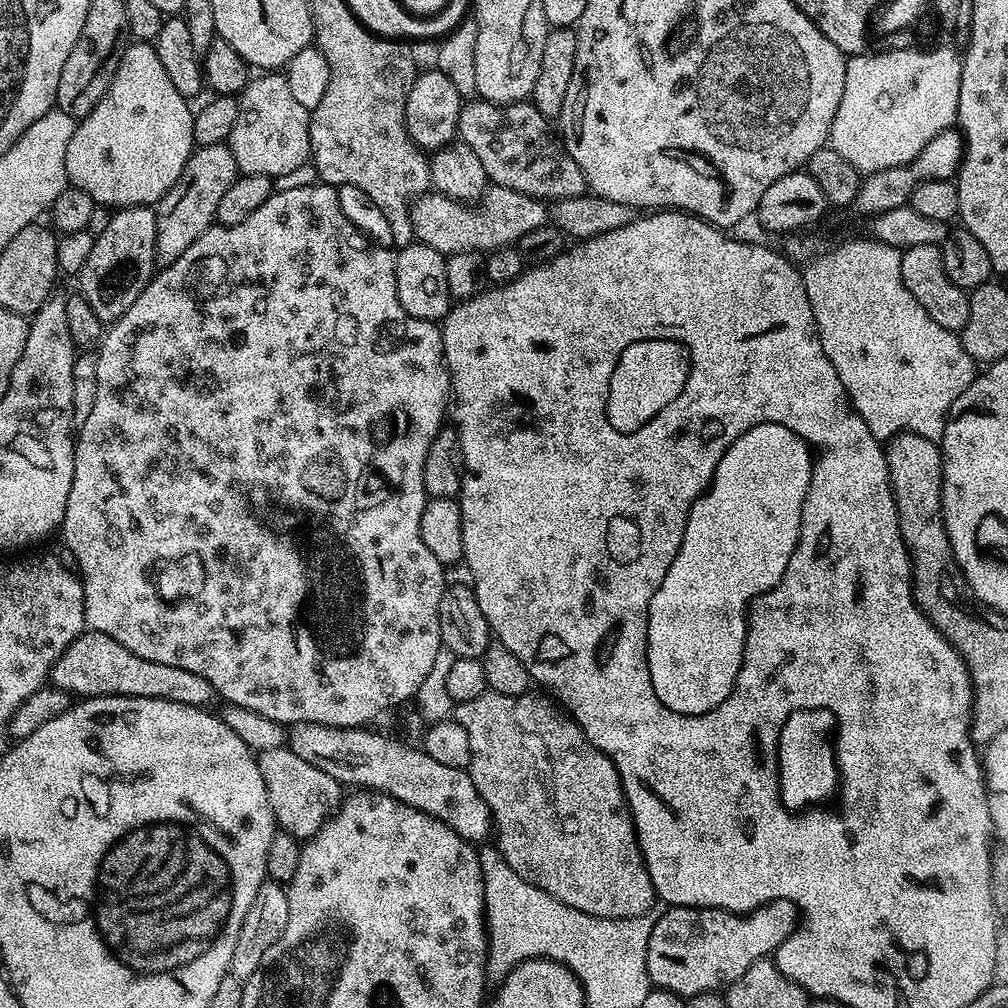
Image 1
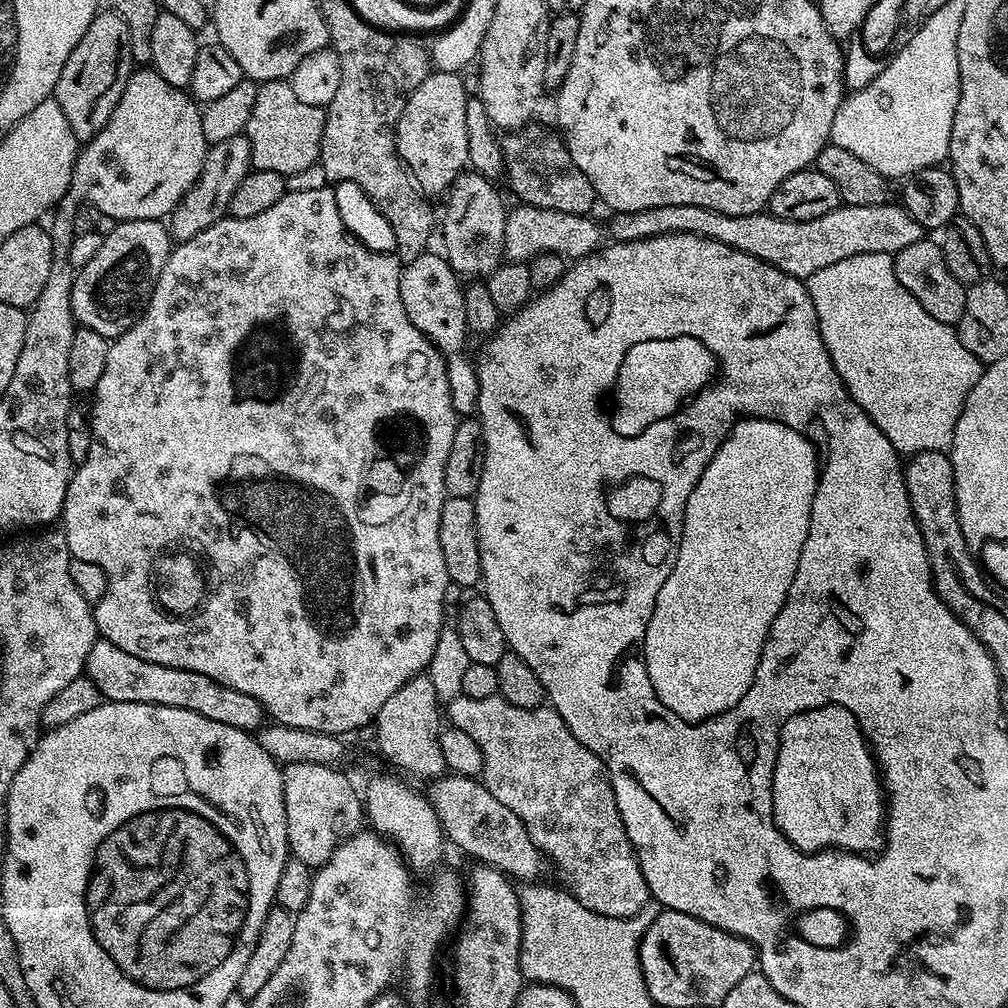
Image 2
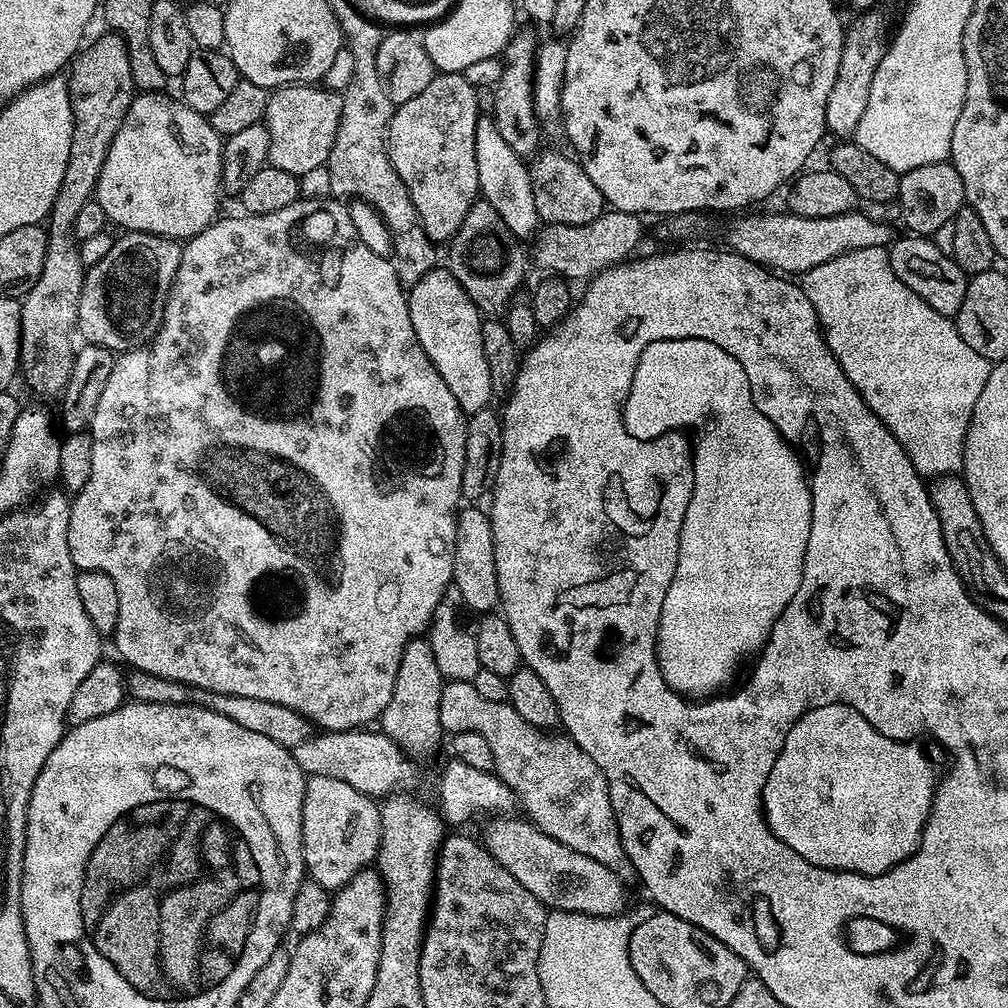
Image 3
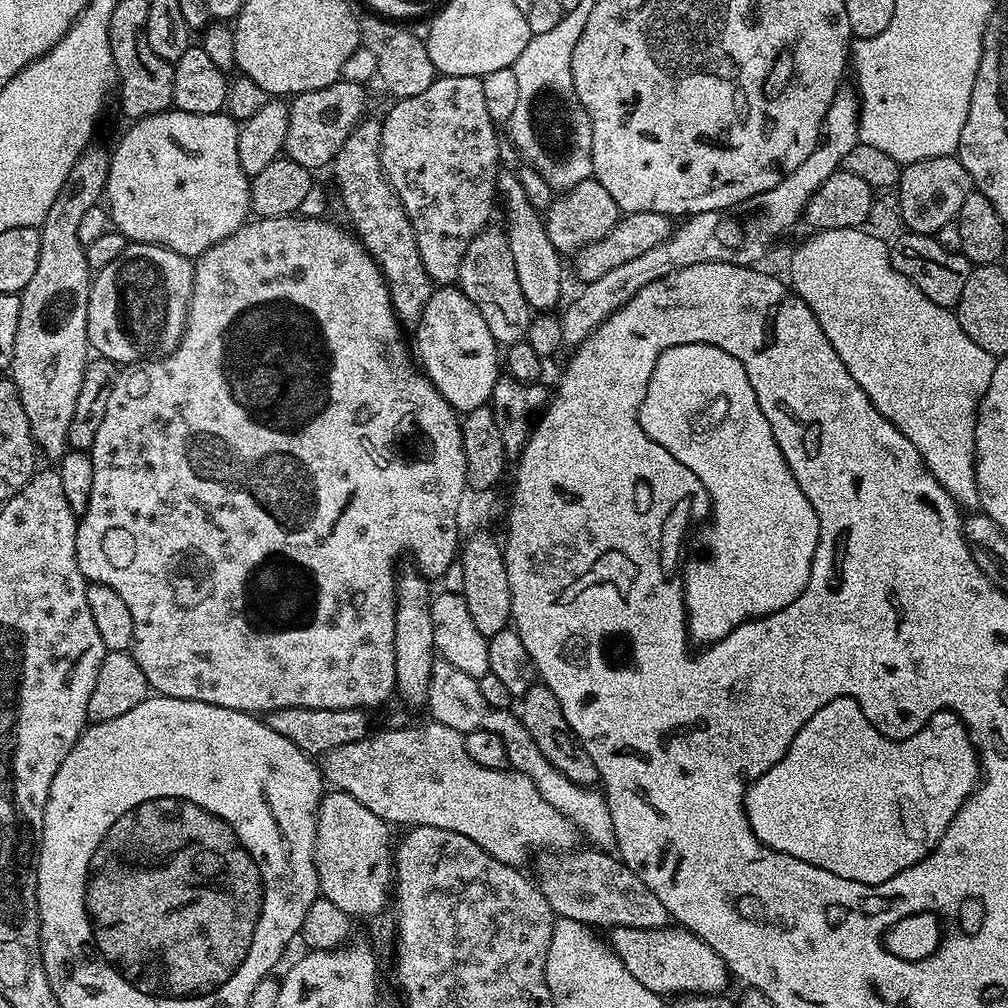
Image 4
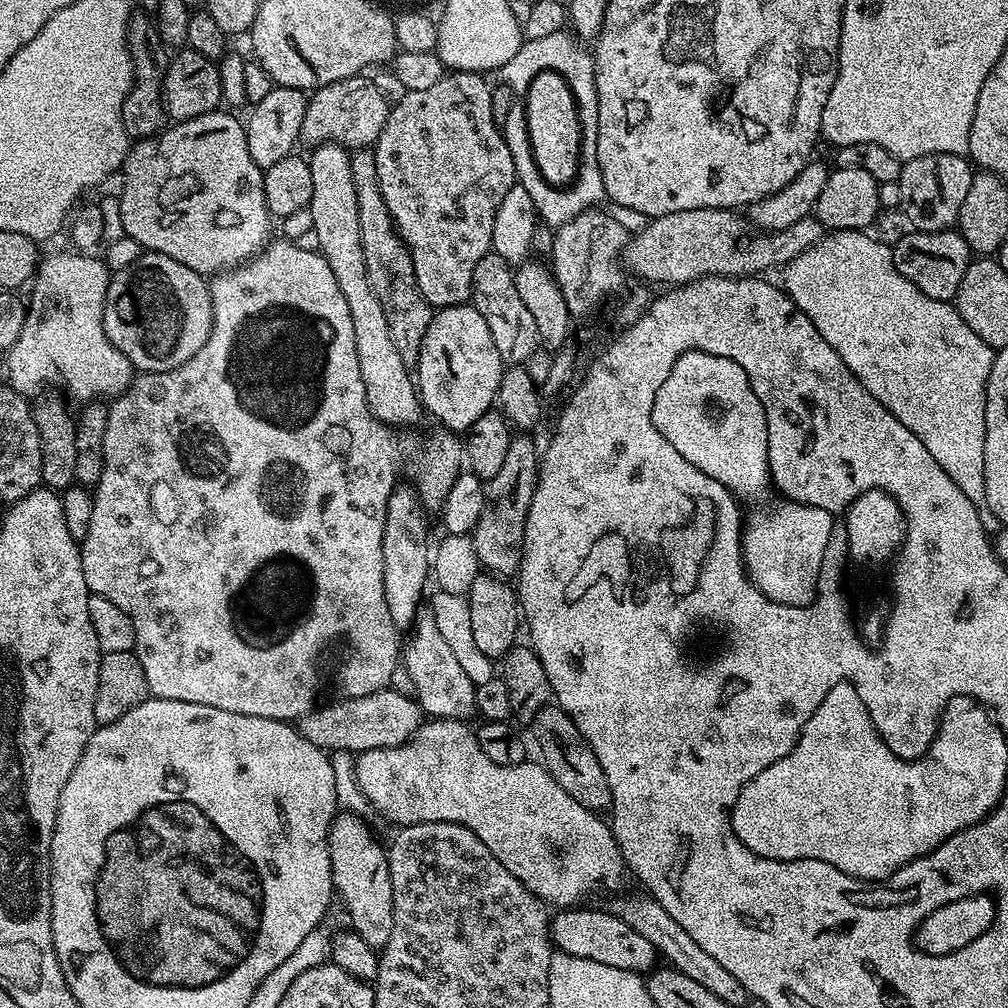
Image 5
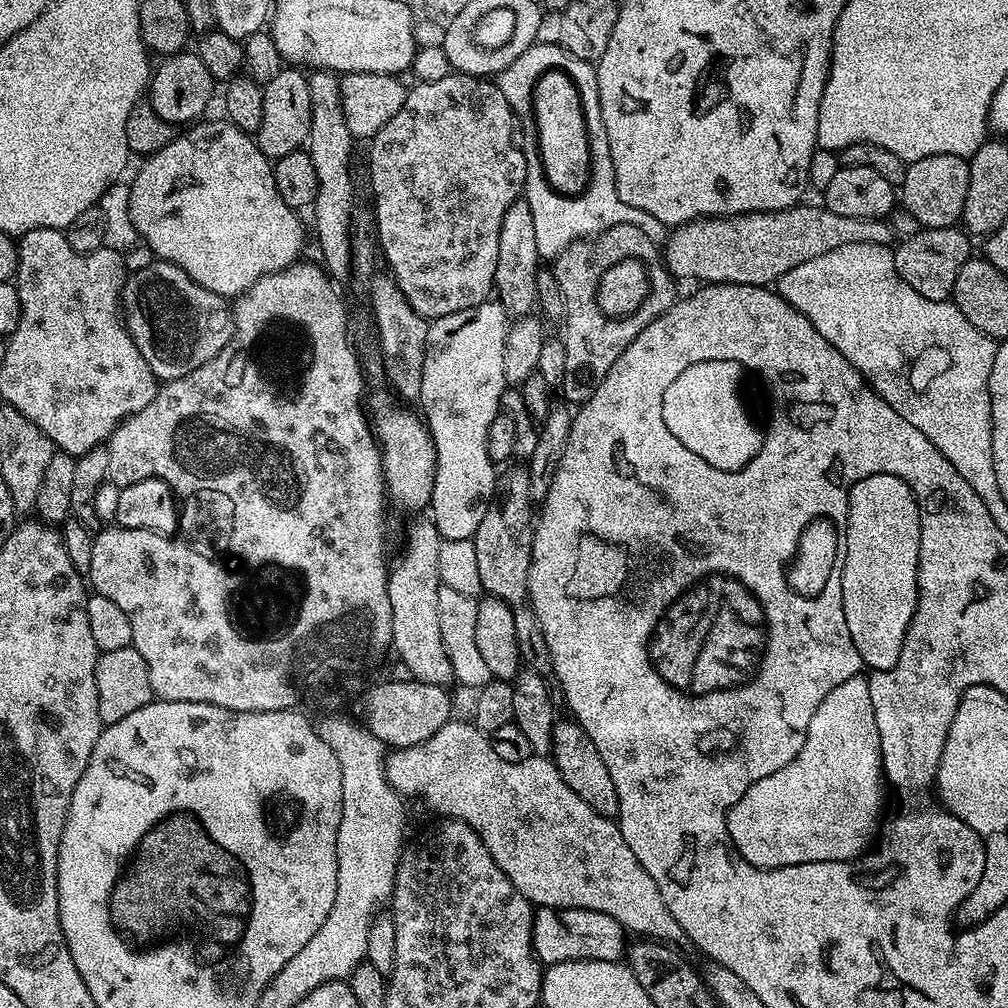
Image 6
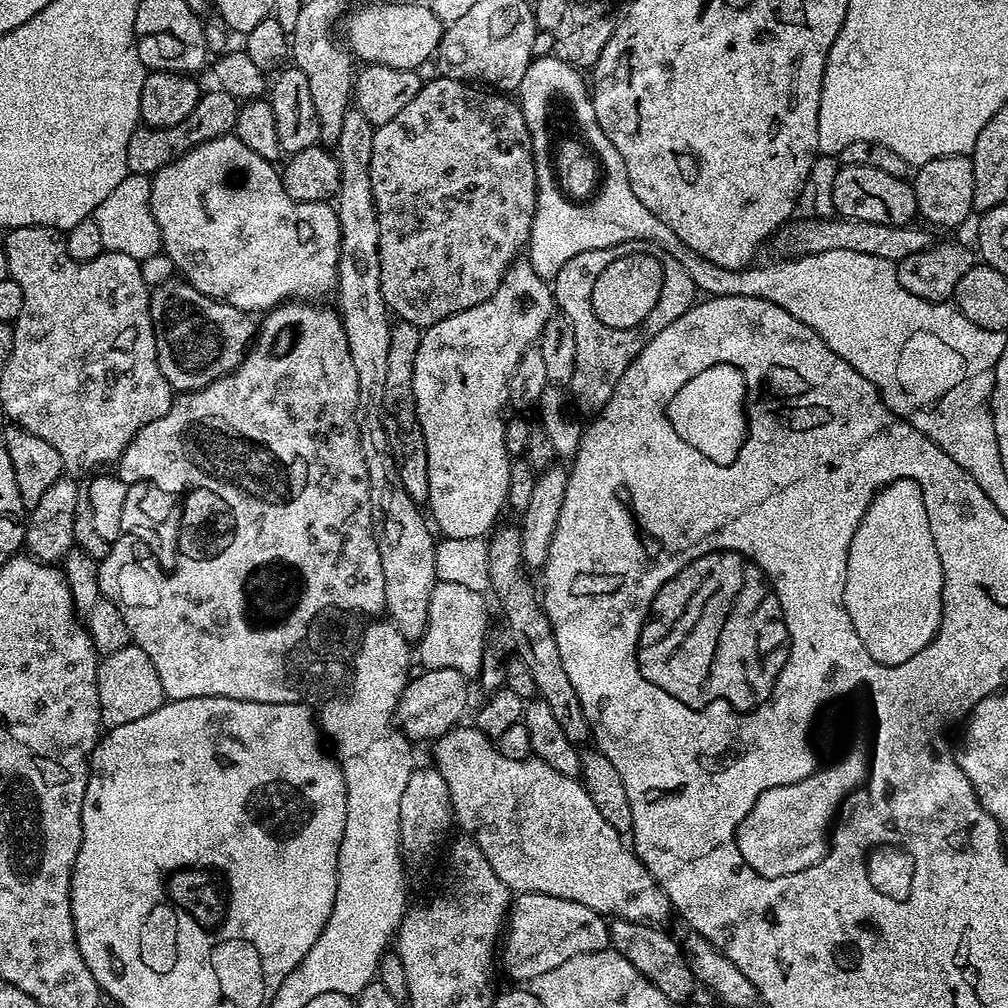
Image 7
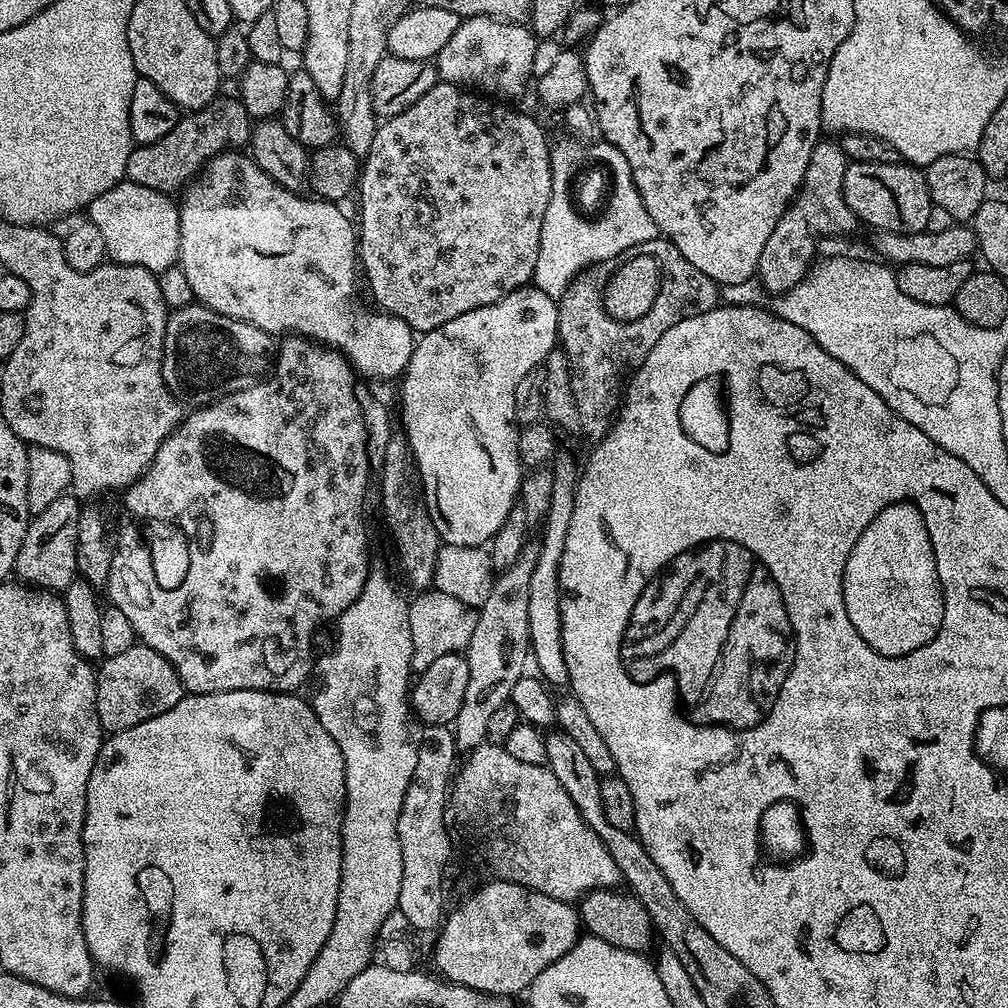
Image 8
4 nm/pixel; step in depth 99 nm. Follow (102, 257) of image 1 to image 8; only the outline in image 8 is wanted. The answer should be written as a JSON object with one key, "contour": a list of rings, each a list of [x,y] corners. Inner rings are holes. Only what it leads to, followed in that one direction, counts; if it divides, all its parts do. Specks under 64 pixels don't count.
{"contour":[[[193,302],[181,308],[171,309],[168,313],[162,378],[166,382],[166,386],[172,391],[172,395],[185,405],[213,404],[223,396],[229,396],[259,384],[273,371],[277,351],[277,341],[258,326],[254,326],[250,322],[235,320],[226,314],[218,314],[214,310],[210,310],[205,304]]]}

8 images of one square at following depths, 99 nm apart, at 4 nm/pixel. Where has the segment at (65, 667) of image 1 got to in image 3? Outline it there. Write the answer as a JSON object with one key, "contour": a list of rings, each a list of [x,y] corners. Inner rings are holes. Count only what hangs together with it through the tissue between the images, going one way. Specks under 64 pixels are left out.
{"contour":[[[138,671],[127,677],[126,688],[131,699],[142,704],[197,704],[200,708],[209,708],[214,710],[214,714],[222,714],[222,718],[230,718],[230,722],[238,722],[238,726],[243,726],[245,730],[271,738],[273,742],[278,742],[278,746],[289,750],[296,748],[298,742],[306,742],[306,738],[314,732],[311,720],[288,706],[266,702],[266,698],[250,698],[237,692],[208,692],[205,688],[192,688],[182,682],[170,682],[170,678],[158,678],[154,674]]]}

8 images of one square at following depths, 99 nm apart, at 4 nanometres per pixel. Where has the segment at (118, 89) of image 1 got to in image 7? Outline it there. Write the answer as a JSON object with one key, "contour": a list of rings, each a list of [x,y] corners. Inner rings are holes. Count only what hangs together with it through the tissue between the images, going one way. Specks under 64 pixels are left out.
{"contour":[[[236,135],[216,136],[193,148],[191,152],[182,154],[177,160],[156,171],[151,177],[151,184],[149,204],[161,232],[162,251],[170,258],[170,262],[176,264],[179,275],[202,294],[249,314],[263,314],[285,302],[320,302],[323,296],[331,297],[335,293],[336,267],[340,258],[340,223],[335,207],[328,202],[298,202],[290,198],[280,181],[277,165],[254,154],[250,146],[242,146]]]}

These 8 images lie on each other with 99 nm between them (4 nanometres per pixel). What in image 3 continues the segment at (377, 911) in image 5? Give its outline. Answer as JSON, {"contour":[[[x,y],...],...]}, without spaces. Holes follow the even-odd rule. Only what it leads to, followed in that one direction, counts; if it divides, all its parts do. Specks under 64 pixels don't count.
{"contour":[[[308,776],[305,779],[302,798],[304,867],[311,880],[318,882],[318,886],[335,890],[349,884],[359,872],[365,871],[375,861],[381,838],[380,804],[373,797],[362,794],[362,790],[354,790],[354,786],[338,778]]]}

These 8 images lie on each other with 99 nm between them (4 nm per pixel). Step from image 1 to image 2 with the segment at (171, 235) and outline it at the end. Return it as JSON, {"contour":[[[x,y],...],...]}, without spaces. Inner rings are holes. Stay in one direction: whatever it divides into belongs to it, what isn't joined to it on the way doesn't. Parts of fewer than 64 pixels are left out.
{"contour":[[[241,134],[211,145],[208,157],[204,160],[202,174],[194,182],[194,186],[180,199],[178,206],[170,217],[170,231],[173,241],[189,240],[194,234],[202,234],[210,226],[228,216],[230,198],[234,198],[234,190],[238,190],[242,178],[246,178],[252,168],[252,155],[247,135]]]}

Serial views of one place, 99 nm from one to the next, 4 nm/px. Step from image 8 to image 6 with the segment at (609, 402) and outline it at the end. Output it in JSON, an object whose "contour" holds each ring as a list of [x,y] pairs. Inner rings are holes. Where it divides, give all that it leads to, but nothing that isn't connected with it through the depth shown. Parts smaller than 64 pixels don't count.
{"contour":[[[619,224],[610,230],[600,232],[597,236],[587,236],[584,240],[575,240],[562,254],[558,254],[551,265],[553,274],[556,275],[558,289],[565,302],[565,318],[563,320],[564,334],[562,341],[565,346],[566,368],[562,383],[564,390],[563,399],[569,405],[579,406],[586,403],[602,386],[602,378],[614,366],[614,362],[620,360],[622,350],[654,322],[666,310],[676,305],[678,291],[676,292],[677,277],[668,270],[667,264],[662,259],[661,249],[657,241],[646,238],[638,226]],[[624,259],[636,259],[643,261],[648,270],[649,290],[646,301],[631,316],[623,319],[612,319],[606,313],[600,312],[596,304],[596,291],[599,280],[606,270],[610,270],[615,263]]]}

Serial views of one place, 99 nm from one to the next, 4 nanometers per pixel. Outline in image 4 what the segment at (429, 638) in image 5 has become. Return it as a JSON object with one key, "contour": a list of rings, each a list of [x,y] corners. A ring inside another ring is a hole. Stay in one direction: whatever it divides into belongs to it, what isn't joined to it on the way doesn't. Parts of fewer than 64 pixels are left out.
{"contour":[[[437,659],[430,674],[430,690],[426,697],[426,708],[432,711],[431,719],[442,726],[450,726],[450,730],[473,732],[474,730],[490,730],[490,734],[498,734],[502,742],[506,742],[508,763],[515,771],[526,774],[534,786],[538,786],[538,794],[558,810],[573,826],[577,833],[588,835],[593,849],[608,850],[616,843],[614,822],[610,818],[608,801],[603,791],[592,786],[570,782],[564,774],[558,774],[546,758],[542,758],[542,750],[534,746],[534,738],[530,738],[530,730],[522,726],[519,715],[507,708],[495,708],[478,694],[478,679],[470,674],[462,674],[458,666],[450,666],[450,662]]]}

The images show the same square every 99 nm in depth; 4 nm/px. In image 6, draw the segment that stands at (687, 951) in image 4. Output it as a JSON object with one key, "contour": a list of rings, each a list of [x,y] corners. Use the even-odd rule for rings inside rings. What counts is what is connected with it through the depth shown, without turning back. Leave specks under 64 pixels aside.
{"contour":[[[585,908],[535,909],[532,917],[532,952],[541,965],[561,964],[571,960],[620,962],[626,956],[626,933],[610,914]]]}

